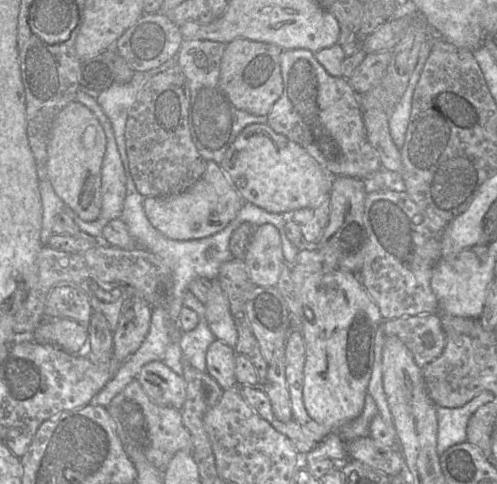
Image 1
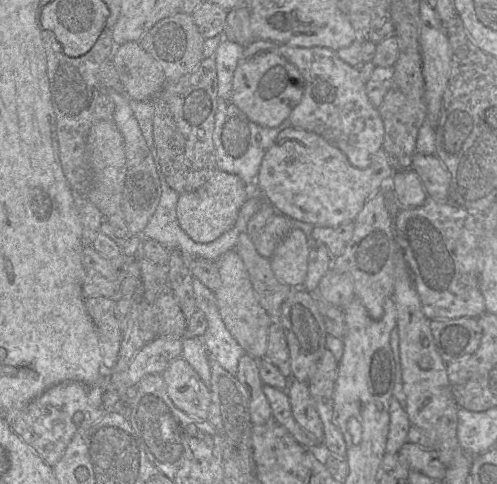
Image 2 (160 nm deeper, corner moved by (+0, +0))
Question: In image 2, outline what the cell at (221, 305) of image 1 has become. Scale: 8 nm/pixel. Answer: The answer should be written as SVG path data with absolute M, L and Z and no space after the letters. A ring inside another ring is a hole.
M233 249L228 251L219 258L218 270L220 286L215 290L215 297L227 330L243 348L246 355L256 360L264 359L272 320L257 299L241 257Z

